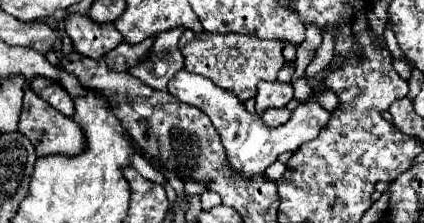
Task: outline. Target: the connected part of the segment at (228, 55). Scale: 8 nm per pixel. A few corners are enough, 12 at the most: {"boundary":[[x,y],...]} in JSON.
{"boundary":[[183,32],[185,70],[241,102],[283,68],[283,44]]}

